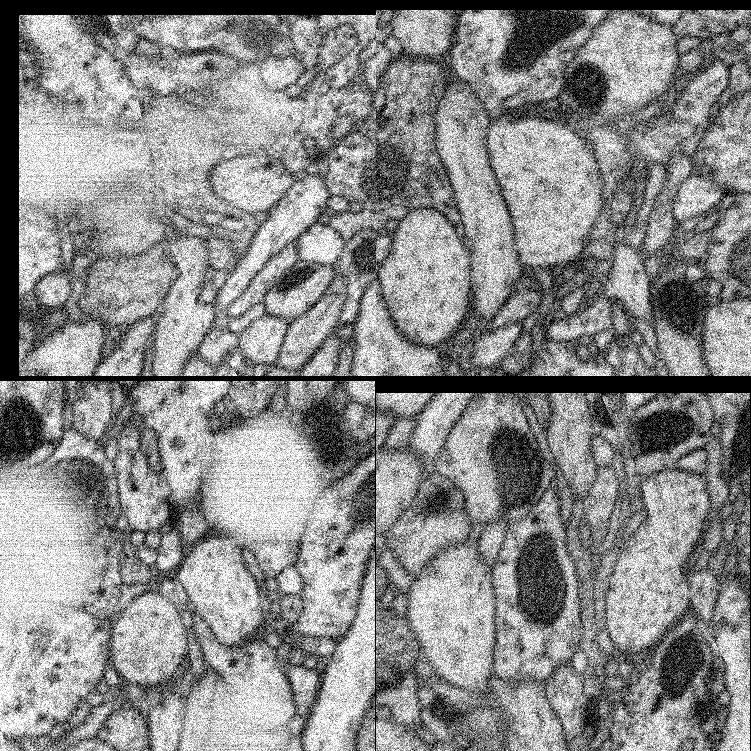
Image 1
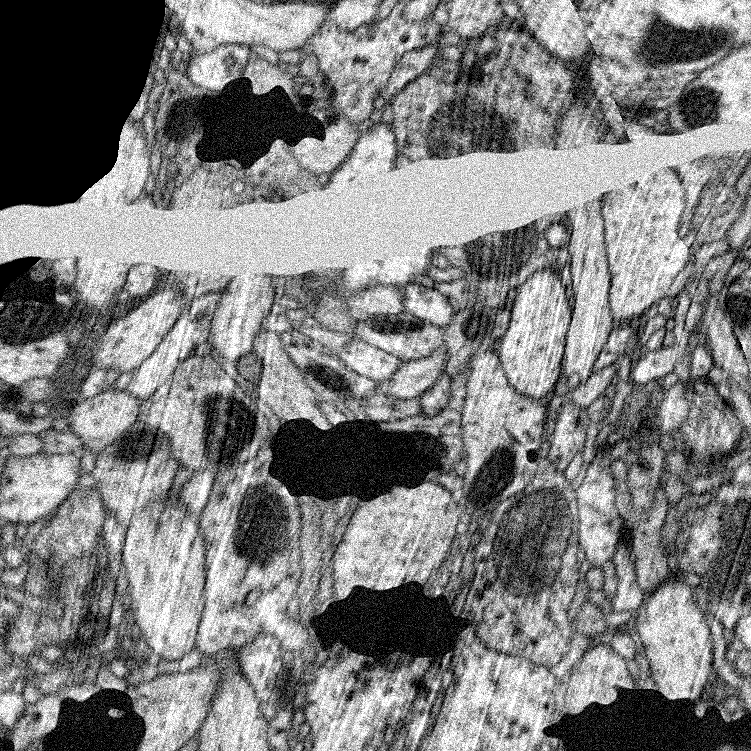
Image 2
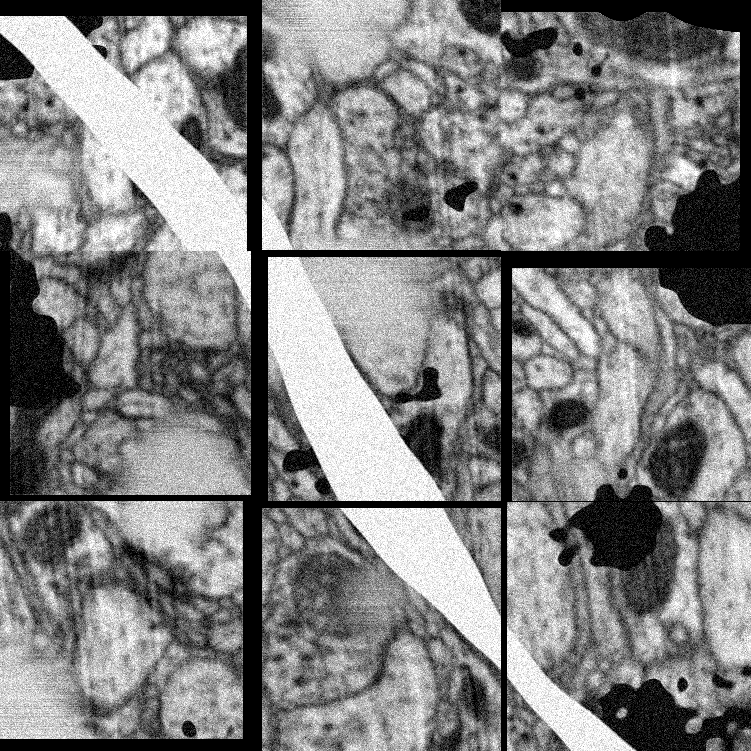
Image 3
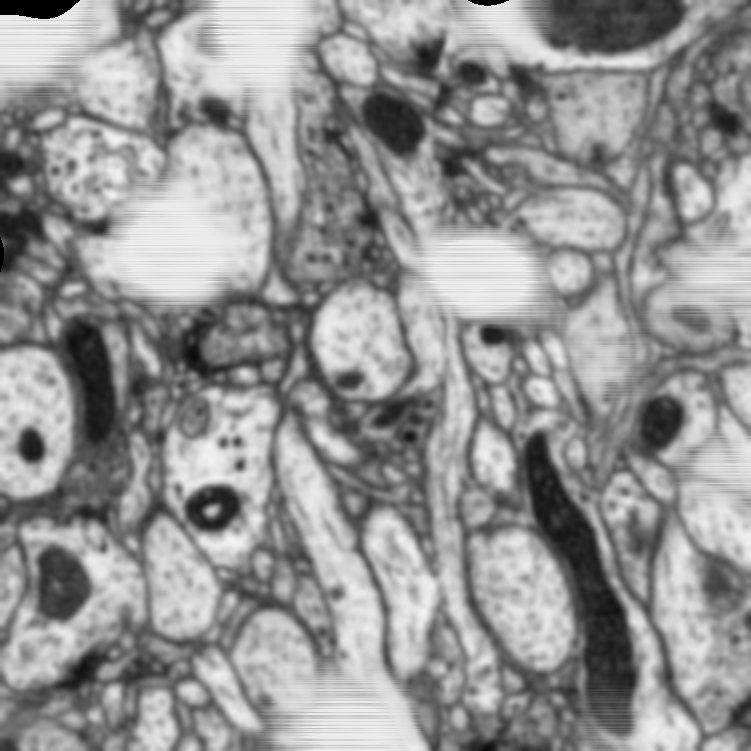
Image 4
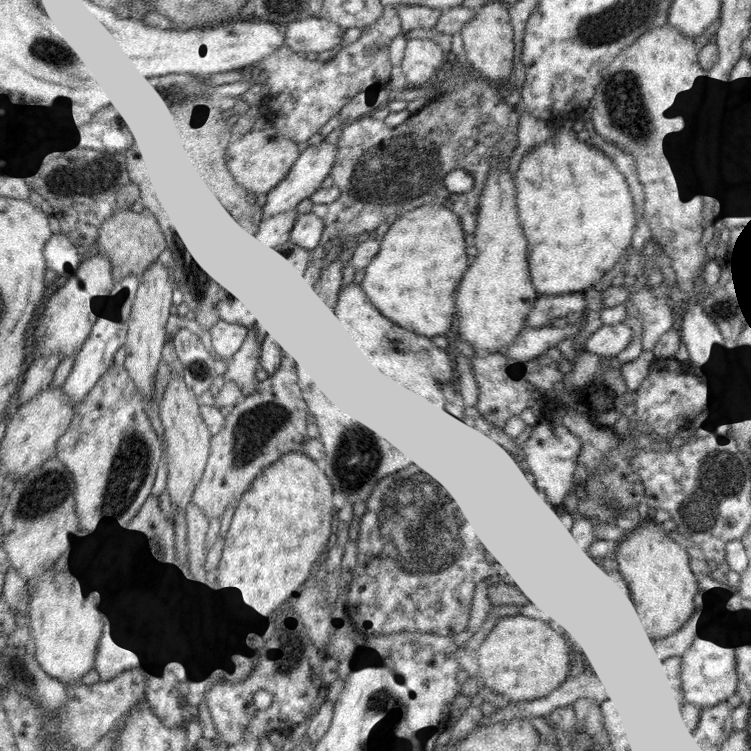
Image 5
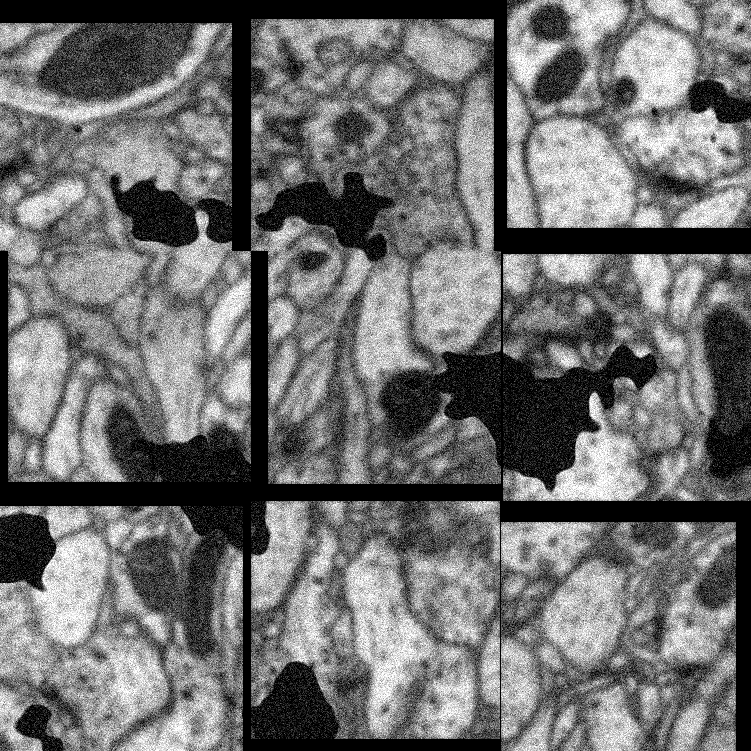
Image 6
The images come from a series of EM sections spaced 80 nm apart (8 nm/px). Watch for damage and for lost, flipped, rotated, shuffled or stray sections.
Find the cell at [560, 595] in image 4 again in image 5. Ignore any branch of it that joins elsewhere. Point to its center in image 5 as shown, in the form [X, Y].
[272, 535]

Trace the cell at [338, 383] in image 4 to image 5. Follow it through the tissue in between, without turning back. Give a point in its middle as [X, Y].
[420, 258]

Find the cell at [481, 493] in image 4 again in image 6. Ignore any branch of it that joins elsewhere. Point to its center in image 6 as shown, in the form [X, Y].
[315, 471]

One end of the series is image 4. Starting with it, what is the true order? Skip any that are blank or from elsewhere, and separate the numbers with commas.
4, 6, 3, 1, 2, 5

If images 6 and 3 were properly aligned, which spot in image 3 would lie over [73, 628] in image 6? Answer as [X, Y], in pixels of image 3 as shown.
[735, 639]

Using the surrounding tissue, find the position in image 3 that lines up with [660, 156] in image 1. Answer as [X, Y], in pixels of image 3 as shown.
[89, 253]

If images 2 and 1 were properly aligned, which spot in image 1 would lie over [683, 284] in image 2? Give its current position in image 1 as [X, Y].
[599, 244]

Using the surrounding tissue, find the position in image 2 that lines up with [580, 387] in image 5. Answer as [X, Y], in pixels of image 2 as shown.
[632, 420]

